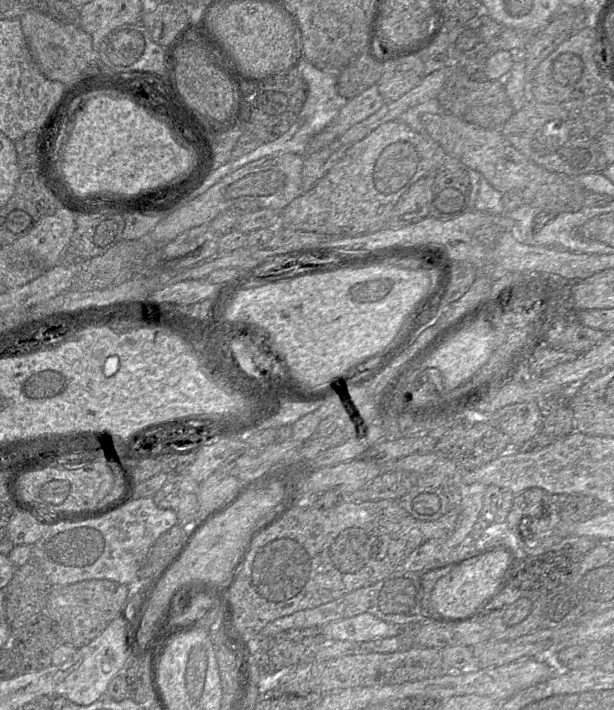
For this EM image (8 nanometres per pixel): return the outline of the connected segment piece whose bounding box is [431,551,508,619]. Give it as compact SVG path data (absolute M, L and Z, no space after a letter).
M498 551L482 556L478 560L457 567L437 580L431 593L431 603L435 617L455 619L473 612L481 601L489 595L503 574L508 563L508 555Z

